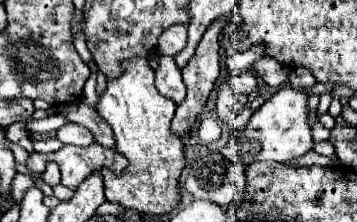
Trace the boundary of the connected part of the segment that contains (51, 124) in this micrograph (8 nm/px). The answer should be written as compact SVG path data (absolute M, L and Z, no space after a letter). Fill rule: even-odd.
M53 114L53 116L47 116L47 118L39 118L39 120L29 120L27 122L27 128L31 132L55 132L59 130L67 120L61 116L61 114Z

